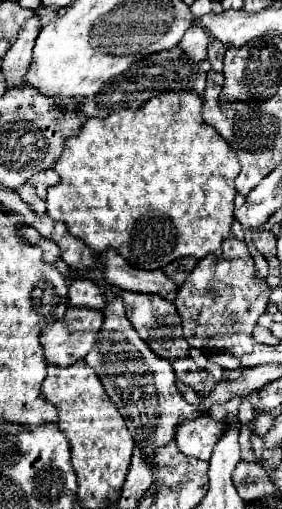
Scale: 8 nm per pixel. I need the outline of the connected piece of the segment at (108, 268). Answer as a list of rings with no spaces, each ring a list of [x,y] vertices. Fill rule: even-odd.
[[[113,250],[101,254],[103,260],[103,274],[105,280],[121,290],[133,290],[133,292],[145,292],[145,294],[159,294],[165,300],[173,302],[177,296],[177,286],[171,282],[171,278],[165,276],[163,270],[135,270],[127,264],[127,260]]]

